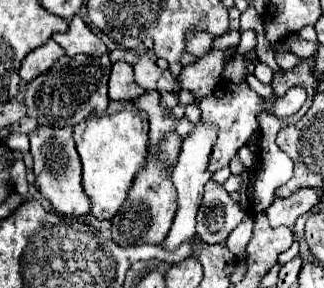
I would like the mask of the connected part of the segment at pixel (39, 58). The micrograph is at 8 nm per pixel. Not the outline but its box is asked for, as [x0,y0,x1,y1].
[20,41,64,83]

